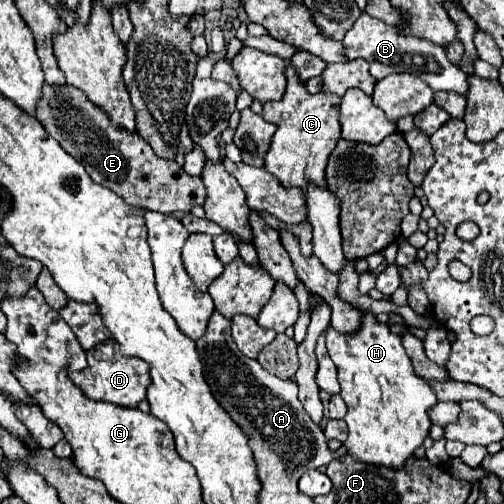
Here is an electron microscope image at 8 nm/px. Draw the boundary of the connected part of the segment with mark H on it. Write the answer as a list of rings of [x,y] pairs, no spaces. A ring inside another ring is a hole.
[[[363,311],[361,327],[355,333],[343,335],[327,327],[327,351],[337,365],[341,397],[347,405],[345,423],[349,437],[345,447],[349,455],[363,463],[377,463],[399,469],[413,457],[413,451],[429,435],[431,419],[427,409],[437,403],[431,385],[415,375],[401,337],[391,333],[389,325],[379,323],[371,311]]]

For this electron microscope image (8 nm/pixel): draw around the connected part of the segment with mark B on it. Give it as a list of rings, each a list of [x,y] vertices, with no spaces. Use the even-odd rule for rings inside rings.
[[[361,13],[355,25],[347,31],[343,45],[345,45],[345,55],[349,59],[365,59],[371,65],[371,75],[375,79],[383,79],[387,75],[407,71],[411,75],[425,79],[425,83],[429,83],[433,91],[455,91],[463,95],[469,89],[469,85],[465,83],[467,75],[463,75],[459,67],[449,63],[443,47],[415,35],[403,35],[397,27],[373,19],[367,13]]]

